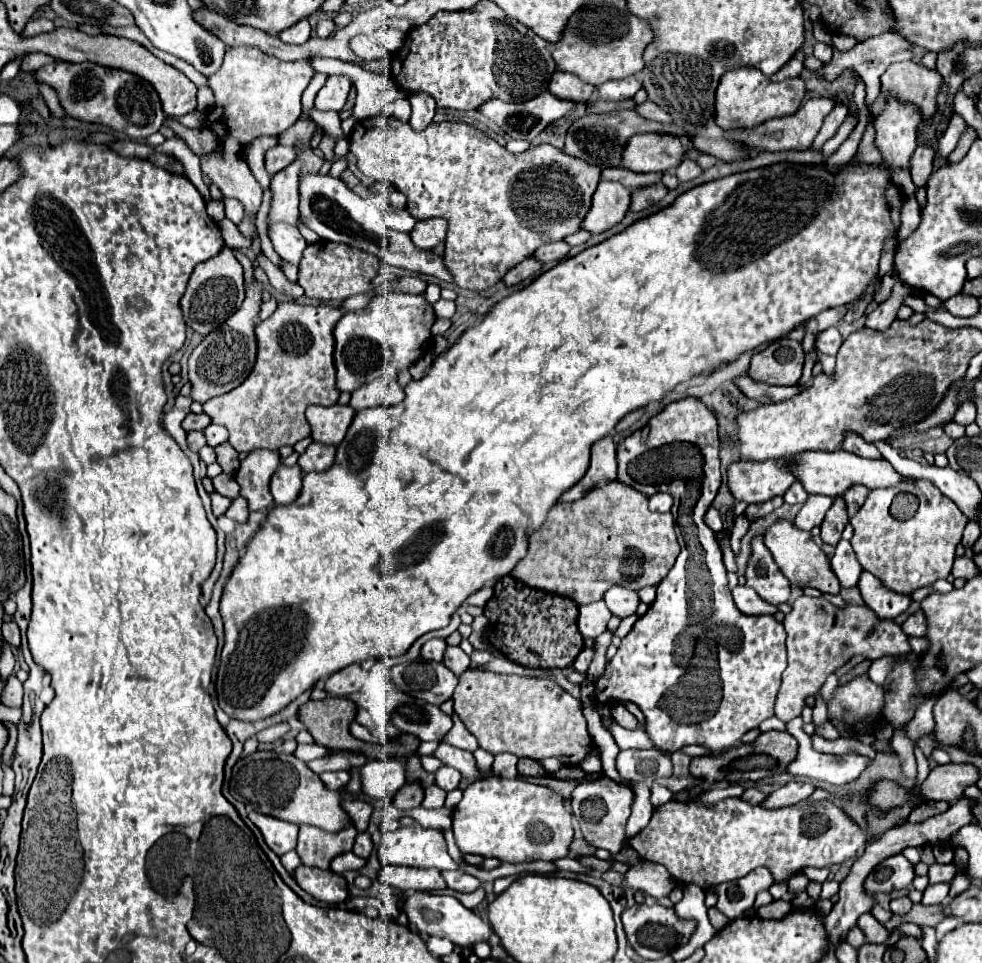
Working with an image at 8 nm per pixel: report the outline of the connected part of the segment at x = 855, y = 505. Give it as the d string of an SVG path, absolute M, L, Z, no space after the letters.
M852 486L852 488L848 488L846 492L844 492L844 500L846 500L846 506L848 506L848 516L854 516L856 512L858 512L858 508L864 504L864 500L866 500L866 496L868 496L868 488L866 486Z

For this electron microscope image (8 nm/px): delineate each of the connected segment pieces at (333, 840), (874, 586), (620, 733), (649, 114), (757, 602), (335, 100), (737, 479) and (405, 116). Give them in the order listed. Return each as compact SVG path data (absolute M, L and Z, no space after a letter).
M302 824L298 834L296 852L304 866L314 866L328 870L332 858L350 852L356 840L356 828L348 826L340 832L324 832L320 828Z
M862 572L858 588L866 606L874 610L880 620L894 620L912 604L912 598L908 594L896 594L888 590L878 578L870 578L870 572Z
M616 722L612 724L612 736L616 740L616 744L624 750L624 748L640 748L640 750L650 750L656 748L654 742L648 738L648 734L642 728L636 730L626 730L622 726L618 726Z
M646 100L644 104L640 104L636 108L638 114L642 114L644 118L650 118L650 120L658 120L658 122L672 122L672 118L668 118L666 112L660 110L660 106L656 106L652 100Z
M736 586L732 590L732 596L736 602L736 608L742 610L742 614L758 616L758 614L776 614L778 612L776 606L770 606L768 602L760 600L760 596L748 586Z
M328 76L326 84L316 94L314 106L318 110L336 110L336 112L340 112L346 98L348 98L350 86L352 86L352 80L348 76Z
M738 460L728 466L728 490L736 502L758 504L774 496L784 496L792 482L796 482L796 478L784 460Z
M400 98L400 100L392 102L392 104L388 104L386 110L384 110L384 114L392 116L396 120L408 122L410 120L410 102L408 102L408 98Z

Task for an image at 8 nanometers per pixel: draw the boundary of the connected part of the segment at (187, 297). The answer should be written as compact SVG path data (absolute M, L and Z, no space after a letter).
M224 246L214 258L198 264L188 280L188 288L180 300L186 326L190 326L200 336L210 334L212 330L216 330L216 326L222 326L222 322L228 320L242 306L244 292L246 290L242 282L242 266L236 260L234 252Z

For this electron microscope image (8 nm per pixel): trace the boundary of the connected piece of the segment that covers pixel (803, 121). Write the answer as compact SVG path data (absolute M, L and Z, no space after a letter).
M810 98L792 116L774 118L774 120L768 120L768 122L756 126L756 128L748 128L748 130L728 130L728 140L738 142L738 144L742 144L746 148L758 148L758 150L766 150L766 152L806 150L806 148L810 148L812 140L816 138L822 122L824 122L824 118L832 112L834 106L836 106L836 102L830 100L830 98Z

